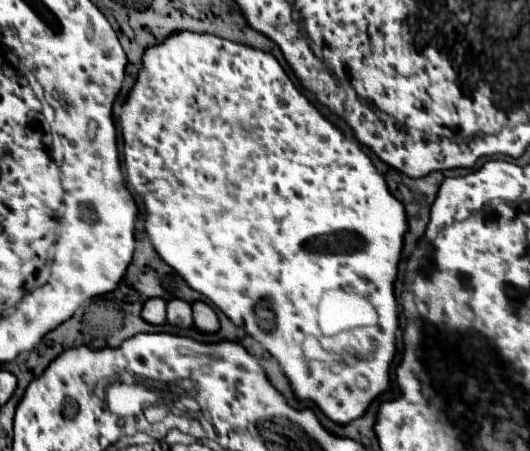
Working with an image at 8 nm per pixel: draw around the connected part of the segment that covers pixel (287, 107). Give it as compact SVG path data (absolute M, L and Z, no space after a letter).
M176 33L176 37L168 37L168 41L164 41L164 45L152 47L146 51L144 55L144 69L140 69L138 79L122 107L120 113L120 125L122 125L122 139L124 139L124 167L126 167L126 177L128 183L134 187L136 195L144 201L146 205L146 233L154 245L156 251L160 251L160 257L172 265L172 269L176 269L184 281L198 293L206 295L214 305L218 305L230 319L232 323L236 323L238 327L246 329L264 349L268 349L268 353L272 353L272 357L280 363L280 367L284 369L294 395L302 401L314 401L324 415L328 415L332 421L336 423L350 423L358 417L364 415L364 411L368 409L368 405L384 391L390 389L390 375L388 375L388 367L390 361L394 359L396 353L396 329L398 329L398 307L396 307L396 297L394 297L394 281L396 281L396 271L398 271L398 261L400 261L400 251L402 251L402 237L406 233L406 213L404 213L404 205L400 205L400 201L396 201L392 197L392 193L388 191L388 187L384 185L382 175L376 171L376 167L372 165L370 157L360 149L360 143L352 137L346 137L338 127L334 127L328 119L324 119L320 115L320 111L306 99L306 95L290 81L290 77L284 73L282 65L268 53L240 45L240 43L232 43L226 41L222 37L212 37L212 35L198 35L198 33Z

